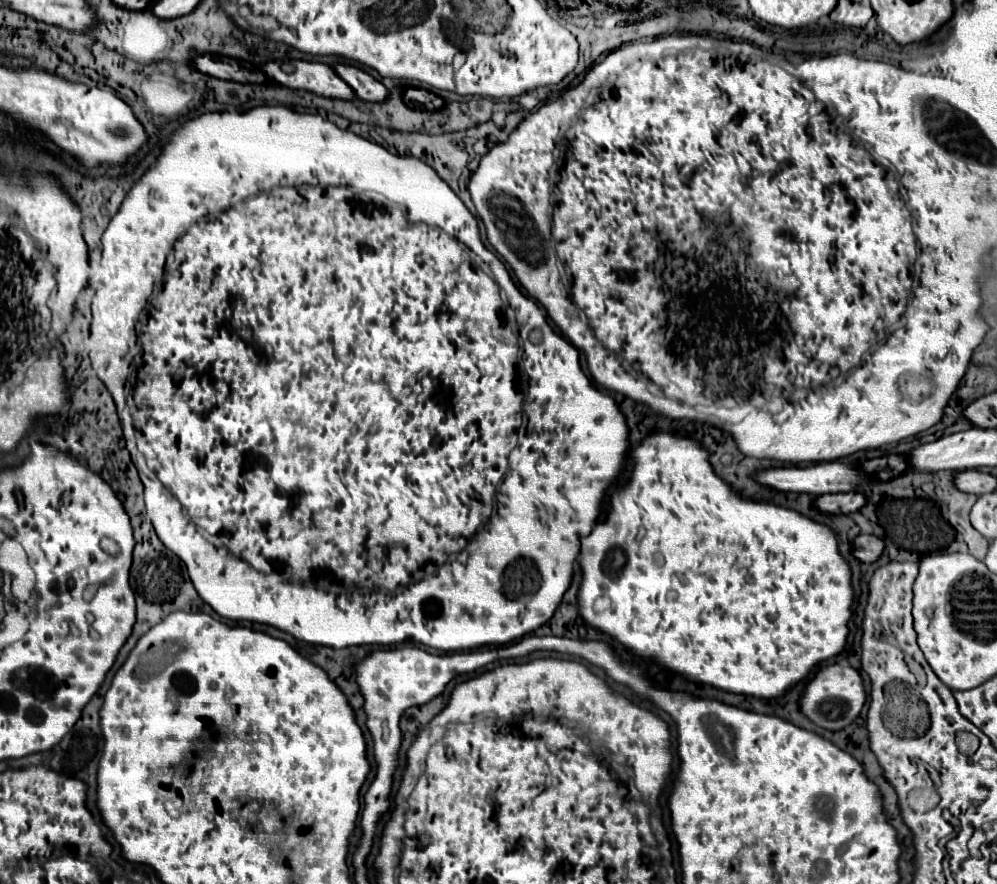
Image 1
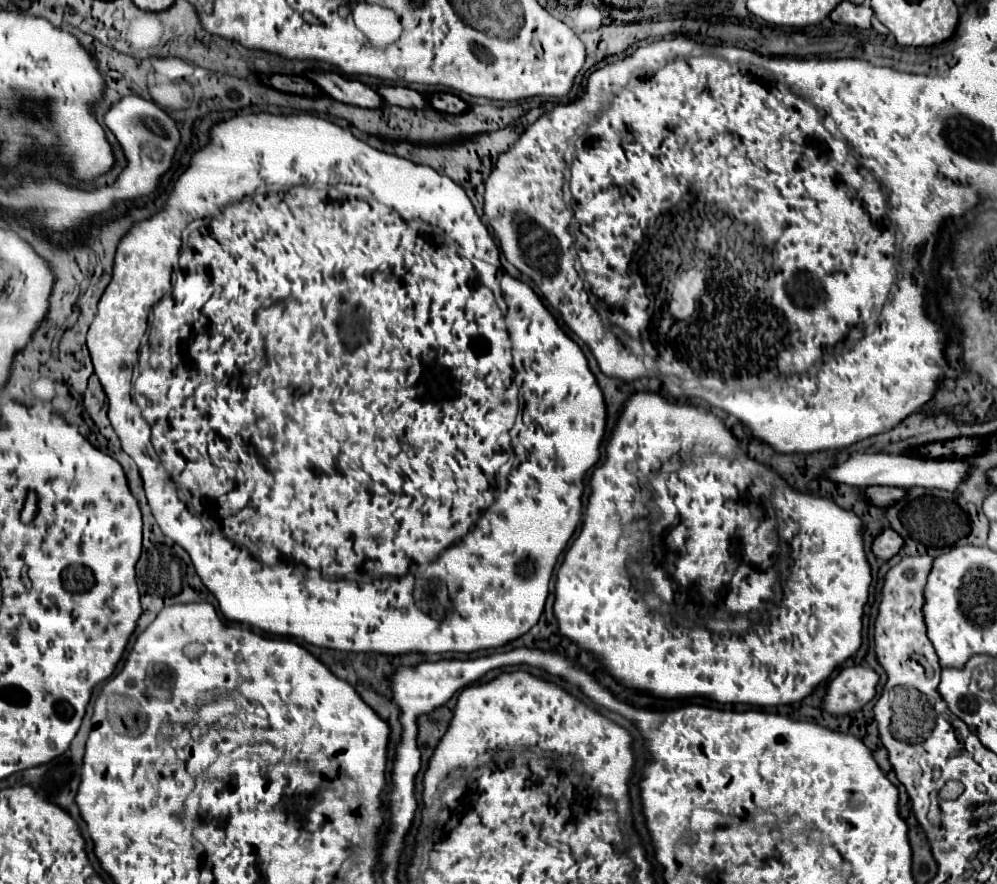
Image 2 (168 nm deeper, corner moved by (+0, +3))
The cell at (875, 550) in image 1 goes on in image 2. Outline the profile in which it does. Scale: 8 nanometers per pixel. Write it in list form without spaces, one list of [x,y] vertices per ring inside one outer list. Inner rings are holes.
[[[884,529],[880,535],[876,535],[876,539],[872,541],[872,553],[876,559],[888,561],[890,557],[894,557],[900,547],[904,545],[904,541],[900,539],[900,535],[896,535],[896,531],[892,529]]]

